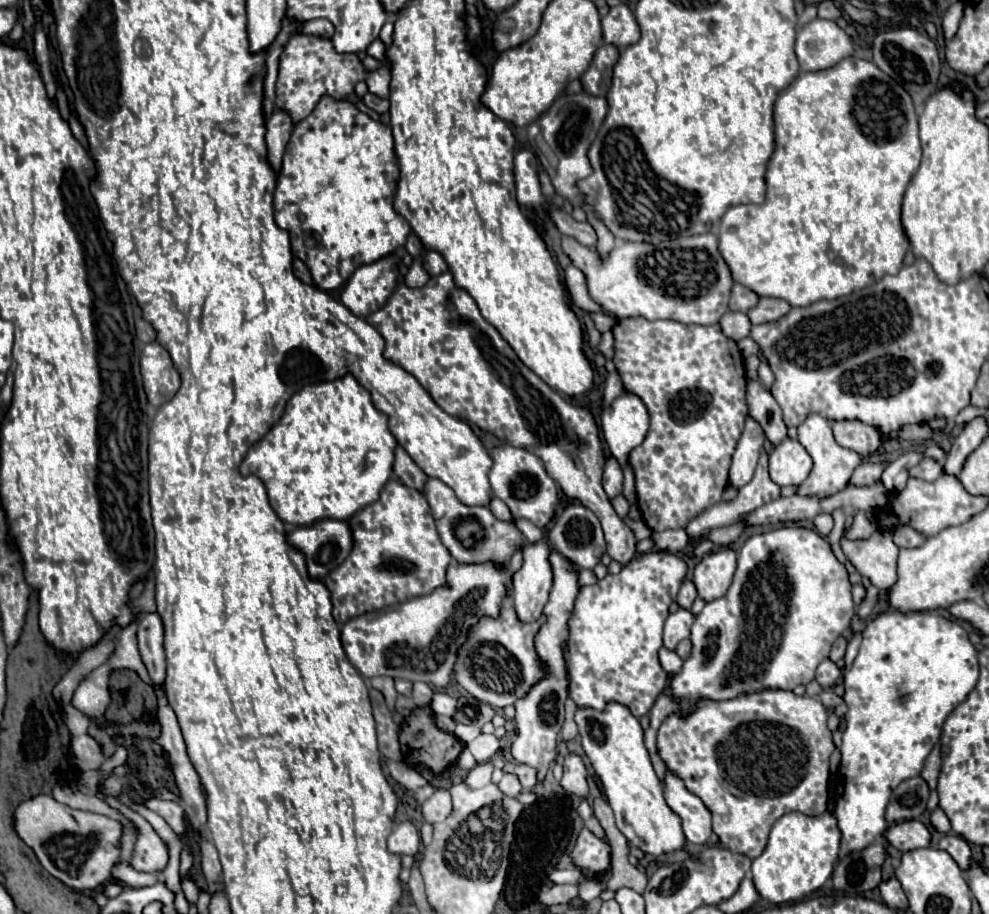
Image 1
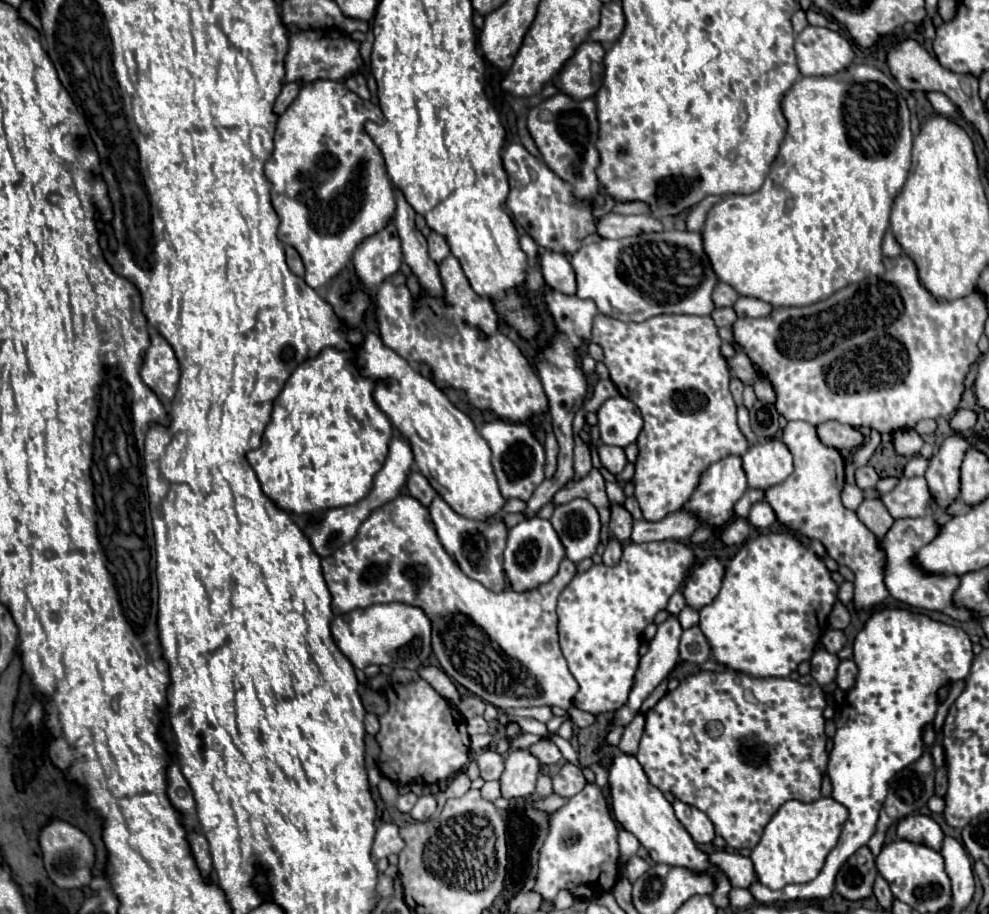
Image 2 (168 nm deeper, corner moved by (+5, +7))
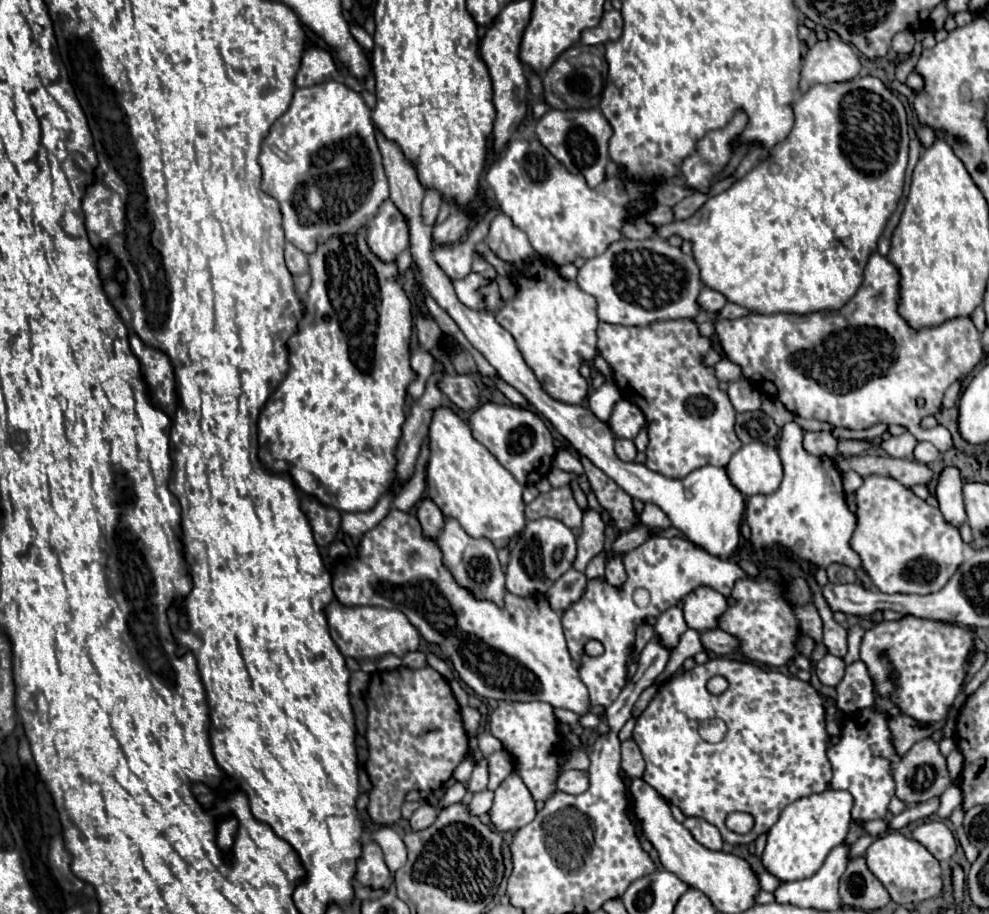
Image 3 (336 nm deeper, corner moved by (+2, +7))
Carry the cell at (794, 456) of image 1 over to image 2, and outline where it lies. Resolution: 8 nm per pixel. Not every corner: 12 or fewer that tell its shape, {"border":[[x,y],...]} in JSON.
{"border":[[780,438],[750,446],[742,456],[748,486],[762,490],[794,472]]}

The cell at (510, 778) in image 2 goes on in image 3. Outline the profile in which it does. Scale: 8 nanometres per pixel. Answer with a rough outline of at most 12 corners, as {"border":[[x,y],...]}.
{"border":[[517,774],[495,790],[489,816],[499,834],[535,818],[535,800]]}

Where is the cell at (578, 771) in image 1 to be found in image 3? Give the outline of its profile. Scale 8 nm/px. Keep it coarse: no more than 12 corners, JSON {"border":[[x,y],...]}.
{"border":[[565,770],[557,788],[567,794],[581,794],[589,788],[589,774]]}

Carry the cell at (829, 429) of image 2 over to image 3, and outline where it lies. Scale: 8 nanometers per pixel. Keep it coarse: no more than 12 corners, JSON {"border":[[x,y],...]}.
{"border":[[803,432],[813,456],[833,456],[837,440],[829,432]]}

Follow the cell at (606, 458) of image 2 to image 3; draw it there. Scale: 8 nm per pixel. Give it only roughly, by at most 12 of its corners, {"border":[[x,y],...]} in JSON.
{"border":[[615,440],[615,454],[625,462],[637,456],[633,440]]}

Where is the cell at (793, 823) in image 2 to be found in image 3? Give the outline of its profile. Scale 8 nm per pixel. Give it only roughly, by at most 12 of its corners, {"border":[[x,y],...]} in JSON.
{"border":[[853,796],[791,802],[769,830],[763,866],[813,876],[845,840]]}

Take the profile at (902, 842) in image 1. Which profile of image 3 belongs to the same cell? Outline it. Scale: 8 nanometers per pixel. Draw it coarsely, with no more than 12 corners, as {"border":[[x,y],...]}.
{"border":[[927,822],[913,832],[939,862],[957,850],[943,822]]}

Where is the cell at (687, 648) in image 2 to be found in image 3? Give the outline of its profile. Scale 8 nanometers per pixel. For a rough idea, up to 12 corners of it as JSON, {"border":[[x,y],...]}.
{"border":[[721,628],[703,632],[707,652],[735,654],[739,640]]}

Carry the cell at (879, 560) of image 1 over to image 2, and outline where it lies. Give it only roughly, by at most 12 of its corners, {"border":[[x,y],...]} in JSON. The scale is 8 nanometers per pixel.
{"border":[[788,422],[794,472],[766,490],[782,524],[854,572],[856,608],[888,596],[874,532],[840,502],[842,454]]}

